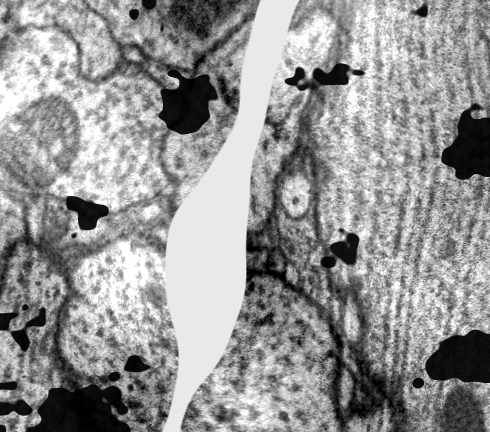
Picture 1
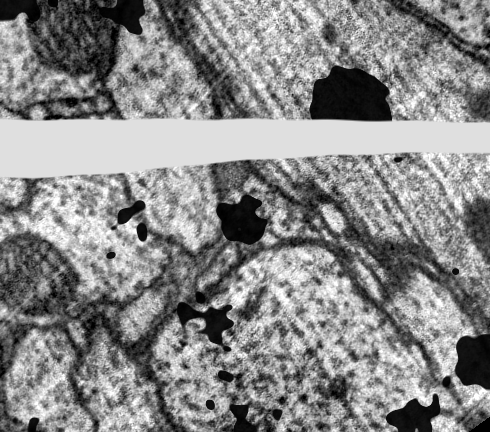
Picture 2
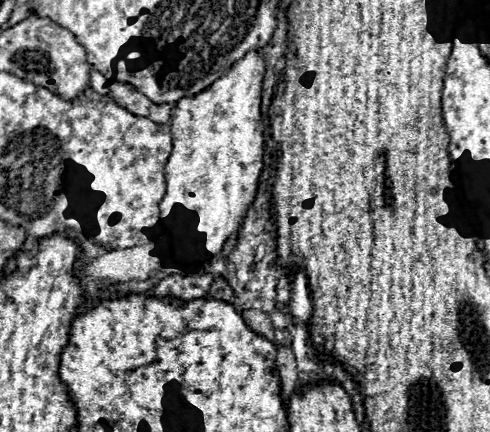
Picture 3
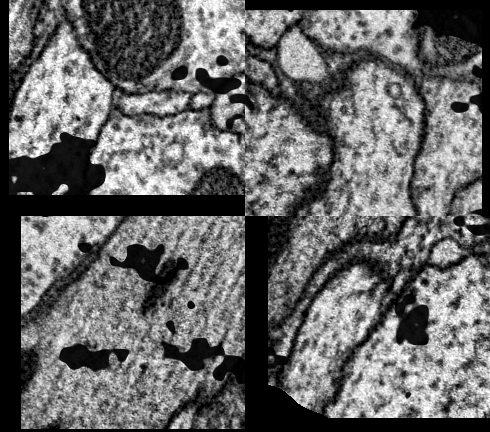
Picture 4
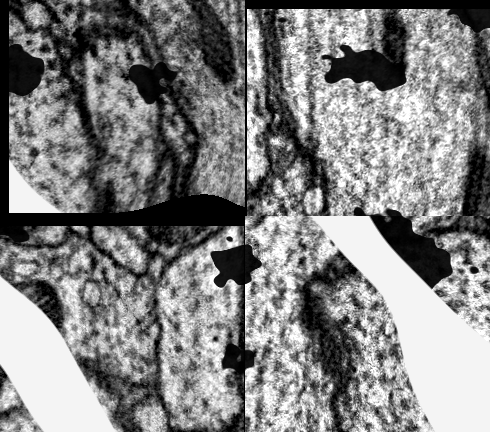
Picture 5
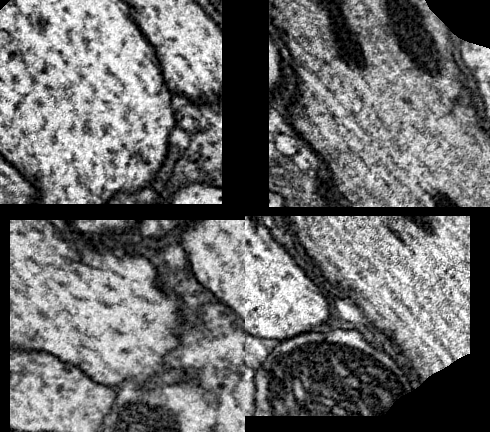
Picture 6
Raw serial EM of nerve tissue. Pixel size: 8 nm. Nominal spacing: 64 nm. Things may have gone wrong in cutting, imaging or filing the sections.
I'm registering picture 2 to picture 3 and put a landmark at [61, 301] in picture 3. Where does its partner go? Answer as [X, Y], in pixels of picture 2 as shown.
[131, 360]

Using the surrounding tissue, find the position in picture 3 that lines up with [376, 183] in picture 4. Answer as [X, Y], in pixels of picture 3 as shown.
[19, 339]

